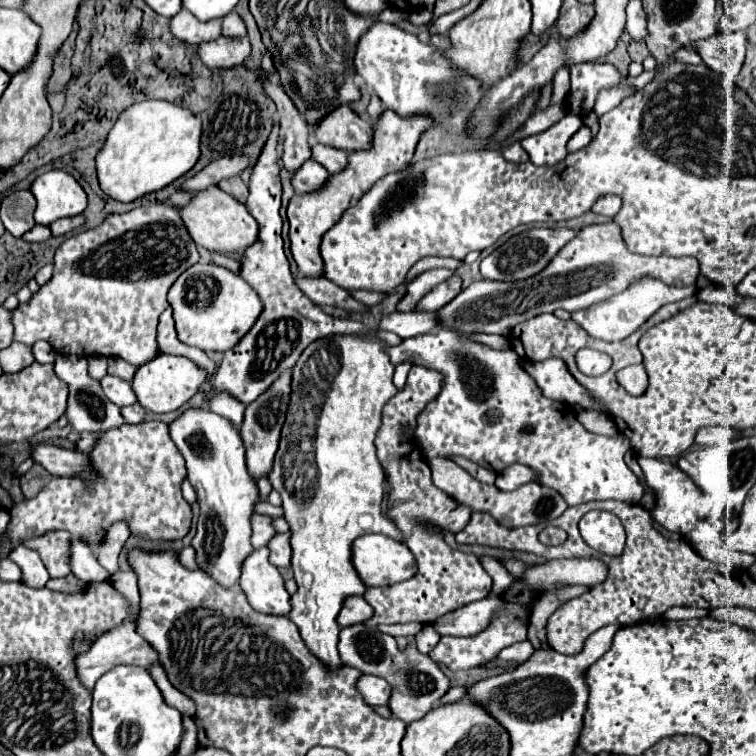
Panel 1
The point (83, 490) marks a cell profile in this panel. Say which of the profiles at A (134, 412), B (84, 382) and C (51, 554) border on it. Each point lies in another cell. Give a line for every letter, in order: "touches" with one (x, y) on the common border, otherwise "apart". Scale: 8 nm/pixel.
A: touches (134, 423)
B: touches (112, 428)
C: touches (46, 532)

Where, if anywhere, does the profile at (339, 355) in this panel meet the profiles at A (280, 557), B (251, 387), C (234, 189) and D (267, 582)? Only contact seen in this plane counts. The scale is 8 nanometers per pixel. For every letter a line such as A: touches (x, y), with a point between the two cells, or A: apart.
A: touches (291, 548)
B: touches (331, 336)
C: apart
D: touches (290, 605)

